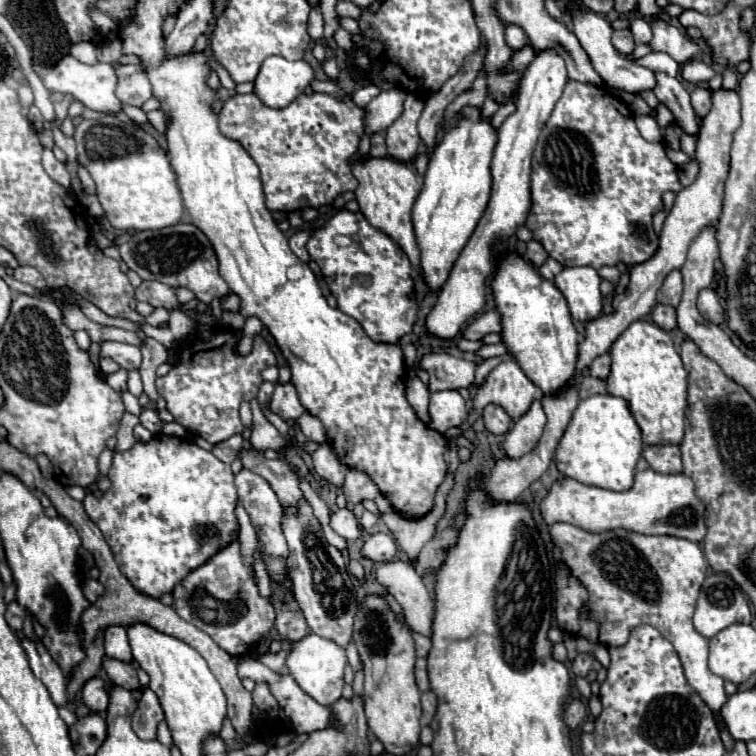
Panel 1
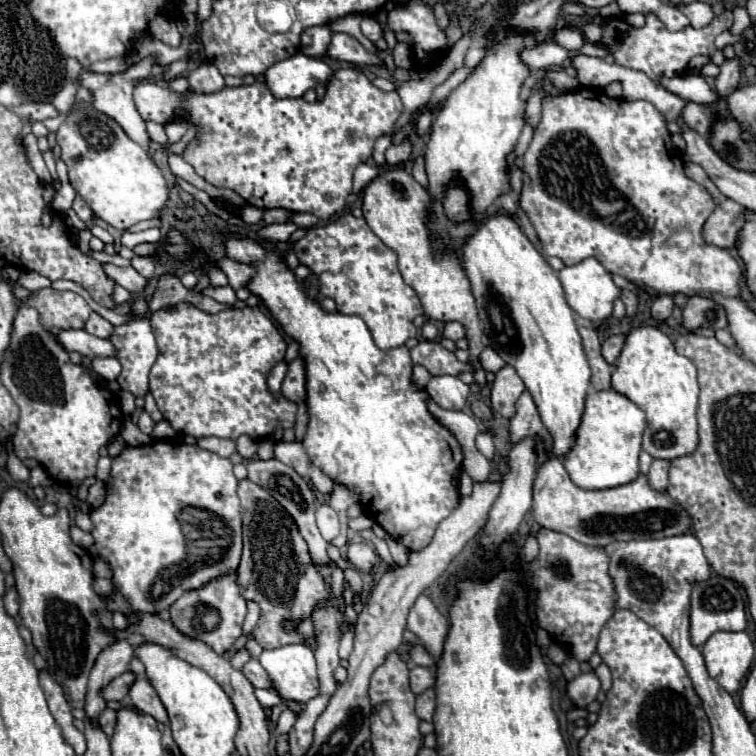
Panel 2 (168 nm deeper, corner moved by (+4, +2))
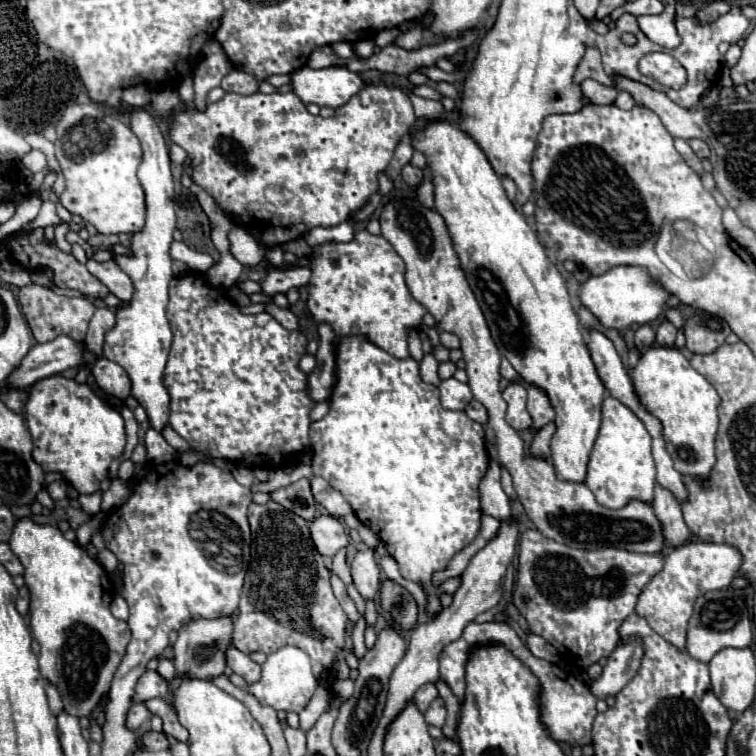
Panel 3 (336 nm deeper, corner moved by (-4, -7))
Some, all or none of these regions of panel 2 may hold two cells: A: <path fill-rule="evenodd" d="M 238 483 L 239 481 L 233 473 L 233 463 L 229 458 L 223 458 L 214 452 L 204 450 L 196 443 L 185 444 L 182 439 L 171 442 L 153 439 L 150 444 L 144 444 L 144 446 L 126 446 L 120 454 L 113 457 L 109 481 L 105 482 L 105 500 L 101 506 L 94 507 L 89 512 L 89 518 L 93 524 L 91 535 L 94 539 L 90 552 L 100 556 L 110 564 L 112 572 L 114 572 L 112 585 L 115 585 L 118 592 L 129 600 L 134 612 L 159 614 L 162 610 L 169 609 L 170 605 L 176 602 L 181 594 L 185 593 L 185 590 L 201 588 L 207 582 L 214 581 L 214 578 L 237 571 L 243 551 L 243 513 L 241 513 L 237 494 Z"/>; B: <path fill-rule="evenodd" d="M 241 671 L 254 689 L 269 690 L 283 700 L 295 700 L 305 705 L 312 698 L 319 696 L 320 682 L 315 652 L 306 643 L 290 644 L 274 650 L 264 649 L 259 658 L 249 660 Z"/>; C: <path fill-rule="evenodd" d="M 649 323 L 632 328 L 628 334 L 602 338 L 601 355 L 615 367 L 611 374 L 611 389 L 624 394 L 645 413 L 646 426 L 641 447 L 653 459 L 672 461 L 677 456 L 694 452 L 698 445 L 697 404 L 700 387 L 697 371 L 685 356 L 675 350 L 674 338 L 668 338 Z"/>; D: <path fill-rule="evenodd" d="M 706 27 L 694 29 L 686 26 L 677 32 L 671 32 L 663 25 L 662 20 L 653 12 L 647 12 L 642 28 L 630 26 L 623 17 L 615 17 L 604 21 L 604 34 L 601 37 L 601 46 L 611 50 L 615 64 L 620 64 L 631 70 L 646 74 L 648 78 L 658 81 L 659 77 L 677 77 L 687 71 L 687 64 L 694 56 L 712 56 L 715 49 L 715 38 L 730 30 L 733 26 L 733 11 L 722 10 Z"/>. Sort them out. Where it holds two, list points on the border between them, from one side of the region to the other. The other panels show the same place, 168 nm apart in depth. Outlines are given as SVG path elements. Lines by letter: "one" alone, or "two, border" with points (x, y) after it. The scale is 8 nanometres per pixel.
A: one
B: two, border (257, 659), (269, 677), (279, 694)
C: two, border (625, 335), (624, 343), (614, 365)
D: one

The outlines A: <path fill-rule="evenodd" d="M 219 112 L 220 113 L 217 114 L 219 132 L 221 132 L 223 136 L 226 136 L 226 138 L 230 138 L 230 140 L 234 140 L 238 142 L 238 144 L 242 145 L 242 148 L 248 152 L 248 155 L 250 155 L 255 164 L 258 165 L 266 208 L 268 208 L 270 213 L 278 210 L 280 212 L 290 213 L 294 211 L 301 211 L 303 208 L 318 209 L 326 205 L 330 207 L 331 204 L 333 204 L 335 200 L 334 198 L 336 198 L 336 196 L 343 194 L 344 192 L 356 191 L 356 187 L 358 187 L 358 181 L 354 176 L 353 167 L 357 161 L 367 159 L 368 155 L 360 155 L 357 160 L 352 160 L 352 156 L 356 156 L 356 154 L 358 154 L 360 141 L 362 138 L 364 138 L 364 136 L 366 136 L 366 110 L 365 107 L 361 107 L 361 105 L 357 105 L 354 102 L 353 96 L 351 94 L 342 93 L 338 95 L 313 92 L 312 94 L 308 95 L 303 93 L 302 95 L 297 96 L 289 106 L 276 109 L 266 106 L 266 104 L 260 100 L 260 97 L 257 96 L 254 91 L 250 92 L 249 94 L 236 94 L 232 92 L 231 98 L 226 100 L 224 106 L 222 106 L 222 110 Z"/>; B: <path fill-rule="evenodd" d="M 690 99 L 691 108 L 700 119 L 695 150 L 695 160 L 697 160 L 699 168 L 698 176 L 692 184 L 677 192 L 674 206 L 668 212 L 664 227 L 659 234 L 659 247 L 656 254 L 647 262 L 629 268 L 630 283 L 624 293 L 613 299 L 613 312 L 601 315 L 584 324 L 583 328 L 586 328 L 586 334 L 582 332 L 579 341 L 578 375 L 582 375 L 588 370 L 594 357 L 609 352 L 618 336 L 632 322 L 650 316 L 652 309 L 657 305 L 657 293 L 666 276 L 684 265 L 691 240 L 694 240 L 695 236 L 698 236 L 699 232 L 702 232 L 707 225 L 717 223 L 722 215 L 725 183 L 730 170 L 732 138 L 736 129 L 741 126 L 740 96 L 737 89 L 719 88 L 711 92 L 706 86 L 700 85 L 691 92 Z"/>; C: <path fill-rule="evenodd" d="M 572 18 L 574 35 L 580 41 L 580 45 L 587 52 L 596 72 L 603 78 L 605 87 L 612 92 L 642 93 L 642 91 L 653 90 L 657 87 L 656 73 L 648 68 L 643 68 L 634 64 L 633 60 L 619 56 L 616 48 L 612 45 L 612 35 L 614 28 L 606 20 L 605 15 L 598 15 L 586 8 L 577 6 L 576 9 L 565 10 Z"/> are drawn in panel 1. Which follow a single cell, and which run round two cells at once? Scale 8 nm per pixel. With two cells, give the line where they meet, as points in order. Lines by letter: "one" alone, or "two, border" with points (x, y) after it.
A: one
B: two, border (711, 92), (710, 109), (700, 119)
C: one

